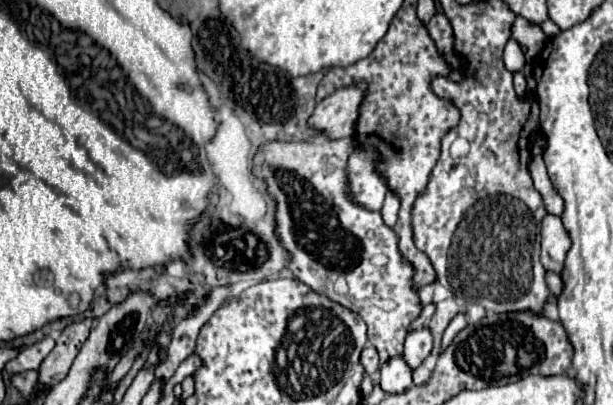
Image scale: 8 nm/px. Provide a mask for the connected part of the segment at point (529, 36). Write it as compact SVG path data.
M515 18L513 34L511 34L521 46L526 47L525 59L528 64L537 59L546 46L548 37L539 26L529 26L527 18Z

